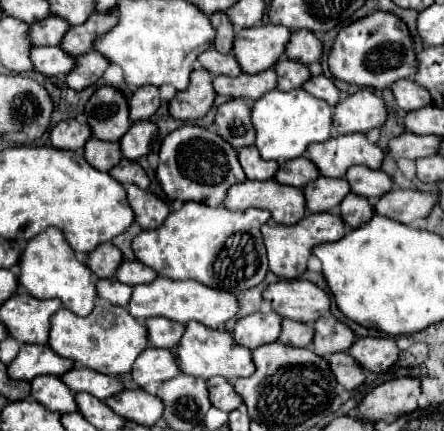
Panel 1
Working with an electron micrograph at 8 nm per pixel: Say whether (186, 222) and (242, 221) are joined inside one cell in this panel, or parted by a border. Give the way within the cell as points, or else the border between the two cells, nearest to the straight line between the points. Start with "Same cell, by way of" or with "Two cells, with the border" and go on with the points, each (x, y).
Same cell, by way of (196, 227)

